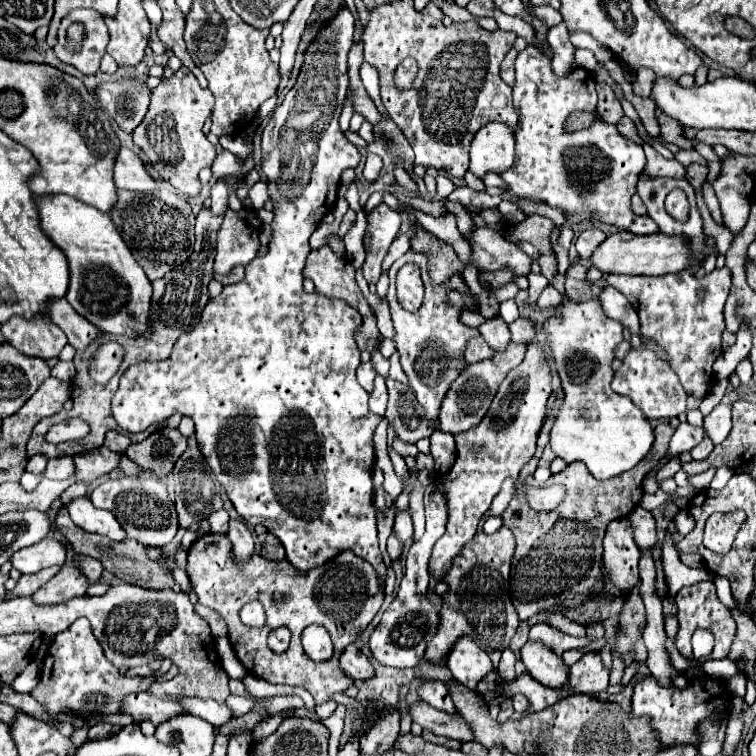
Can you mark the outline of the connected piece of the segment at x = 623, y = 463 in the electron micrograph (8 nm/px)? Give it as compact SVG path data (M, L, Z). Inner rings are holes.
M594 298L582 304L566 302L558 306L556 316L552 316L544 328L566 394L550 434L554 454L568 464L576 460L584 462L598 480L608 480L634 468L650 452L654 428L634 402L610 388L614 378L610 364L614 360L616 344L622 342L622 324L610 320L602 310L600 300Z

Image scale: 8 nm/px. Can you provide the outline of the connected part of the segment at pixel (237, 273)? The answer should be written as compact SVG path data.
M239 265L233 268L233 270L228 276L219 276L217 274L214 274L213 279L222 282L224 286L227 286L242 281L244 279L244 276L244 266Z

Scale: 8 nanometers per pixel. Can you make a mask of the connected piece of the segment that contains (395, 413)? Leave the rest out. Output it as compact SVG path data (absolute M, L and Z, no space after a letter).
M386 378L386 386L390 394L386 418L396 430L396 436L404 442L418 442L420 438L428 438L432 428L424 418L422 406L418 404L414 392L392 378Z

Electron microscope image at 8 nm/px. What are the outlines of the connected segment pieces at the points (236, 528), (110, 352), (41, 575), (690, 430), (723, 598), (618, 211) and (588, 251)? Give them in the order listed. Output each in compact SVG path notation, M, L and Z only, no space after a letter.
M230 518L228 538L234 544L234 556L236 556L238 562L244 562L244 560L248 560L252 556L252 552L254 552L254 538L252 538L252 532L248 530L244 520Z
M116 342L102 344L96 352L96 356L90 360L90 376L98 384L106 384L110 376L116 374L120 362L124 358L124 350Z
M50 566L42 572L36 572L36 574L24 574L18 582L16 582L16 588L14 590L8 590L6 592L6 600L14 598L16 594L34 594L42 584L46 584L50 578L54 578L58 574L58 566Z
M682 422L672 440L670 440L670 448L668 448L668 456L674 458L674 456L682 456L686 452L690 452L696 444L700 444L704 438L704 430L702 428L696 428L696 426L690 426L688 422Z
M716 576L714 578L714 584L716 584L716 588L718 588L718 598L720 598L720 602L726 606L726 608L734 608L734 598L732 598L732 592L730 592L730 582L726 580L726 578L722 578L722 576Z
M528 46L516 58L516 84L514 84L514 108L518 112L518 128L516 136L516 160L510 170L502 174L510 192L520 198L546 202L550 206L560 206L568 212L568 224L592 224L592 226L616 226L618 230L630 230L632 234L654 234L658 232L658 224L648 216L636 216L630 210L630 198L636 190L638 176L646 164L646 156L642 146L626 140L616 126L606 122L594 122L588 130L566 134L562 124L566 114L576 110L596 110L596 82L594 76L584 70L576 68L564 78L556 78L550 68L550 58L542 54L538 46Z
M586 228L576 238L574 248L582 260L588 260L592 256L592 252L604 242L604 238L606 238L606 234L600 228Z

